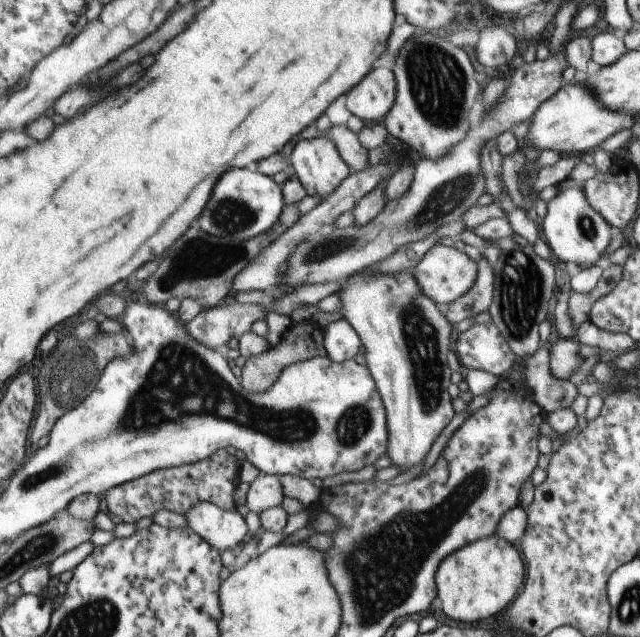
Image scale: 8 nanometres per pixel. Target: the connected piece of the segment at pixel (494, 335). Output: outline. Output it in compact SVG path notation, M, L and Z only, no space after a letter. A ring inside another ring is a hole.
M474 324L466 332L454 336L453 347L459 355L460 364L468 370L482 370L493 376L500 377L503 372L516 366L516 358L504 336L494 324Z

